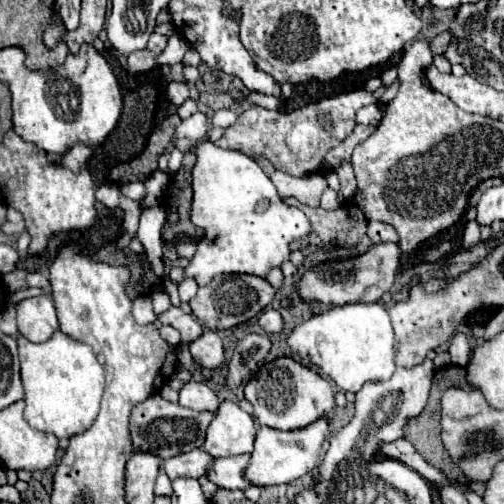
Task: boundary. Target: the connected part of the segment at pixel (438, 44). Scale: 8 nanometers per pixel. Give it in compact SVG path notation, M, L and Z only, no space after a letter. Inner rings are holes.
M441 32L439 36L435 36L435 38L431 40L431 52L433 52L433 54L443 54L443 52L447 50L449 42L451 42L451 34L449 34L449 32Z

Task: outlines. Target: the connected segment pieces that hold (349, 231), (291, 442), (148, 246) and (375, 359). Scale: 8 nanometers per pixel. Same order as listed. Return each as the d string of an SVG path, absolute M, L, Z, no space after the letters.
M345 202L347 206L339 206L337 210L309 208L305 204L297 204L311 220L311 232L307 236L309 244L317 246L355 246L363 240L367 230L367 218L361 208Z
M317 420L311 426L295 432L281 432L267 426L259 428L255 438L255 448L251 452L251 460L245 468L245 480L249 480L251 486L267 488L277 484L287 484L305 476L315 466L327 432L329 432L329 420Z
M153 206L153 208L143 210L141 220L139 220L137 238L145 246L147 258L151 262L155 274L161 276L161 278L167 278L167 274L169 274L169 270L173 266L185 268L190 261L186 258L180 258L180 260L171 262L171 260L163 258L163 240L161 240L161 228L163 228L163 224L165 224L165 210L161 206Z
M359 302L319 312L291 330L287 346L345 392L359 392L367 380L389 380L395 372L393 326L381 304Z

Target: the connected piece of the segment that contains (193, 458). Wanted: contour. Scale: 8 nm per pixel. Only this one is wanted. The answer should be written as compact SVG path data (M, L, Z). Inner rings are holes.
M197 448L189 454L179 454L179 456L163 460L161 470L167 472L169 480L175 480L175 478L181 478L181 476L199 478L199 476L207 474L209 464L211 464L211 456L205 450Z

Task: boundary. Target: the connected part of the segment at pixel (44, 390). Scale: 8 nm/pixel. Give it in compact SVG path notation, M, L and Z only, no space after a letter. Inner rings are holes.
M57 332L51 340L41 344L33 344L23 336L17 336L17 342L25 388L25 420L29 426L39 432L55 434L57 438L69 438L87 430L99 412L105 386L103 368L91 348L63 332Z

